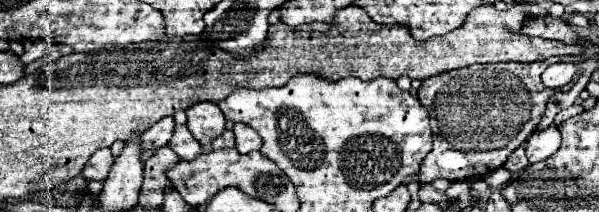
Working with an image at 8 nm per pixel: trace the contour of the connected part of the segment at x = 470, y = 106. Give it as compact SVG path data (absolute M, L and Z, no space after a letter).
M570 56L530 64L474 64L424 80L418 90L418 100L430 114L434 148L422 162L420 182L486 176L502 166L536 130L548 98L556 92L554 88L546 88L540 80L544 68L554 62L570 62Z

